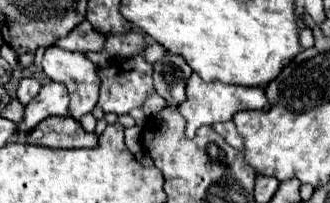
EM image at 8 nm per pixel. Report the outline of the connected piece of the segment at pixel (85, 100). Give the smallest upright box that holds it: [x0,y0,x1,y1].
[43,45,99,121]

